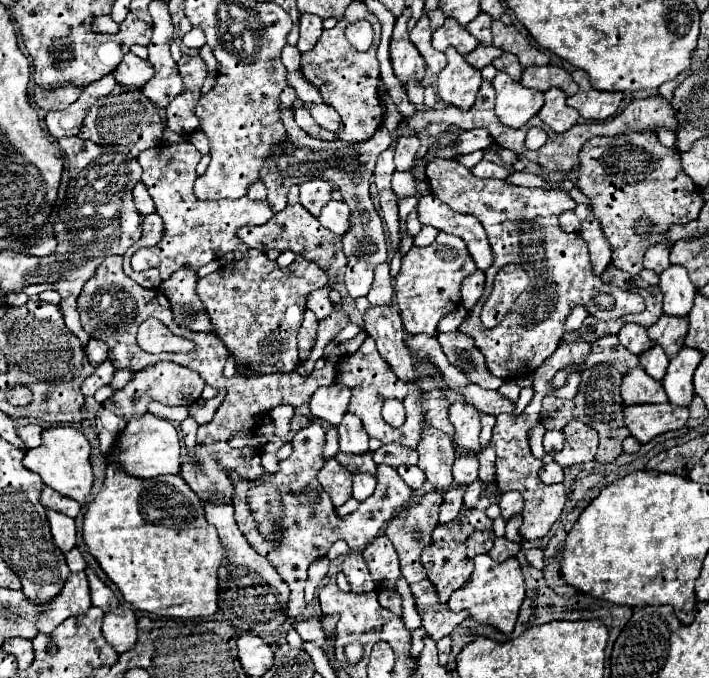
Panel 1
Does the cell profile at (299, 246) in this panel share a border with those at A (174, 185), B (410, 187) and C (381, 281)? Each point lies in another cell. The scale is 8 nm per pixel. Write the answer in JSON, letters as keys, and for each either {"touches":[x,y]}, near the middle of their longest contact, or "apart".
{"A":{"touches":[250,225]},"B":"apart","C":"apart"}

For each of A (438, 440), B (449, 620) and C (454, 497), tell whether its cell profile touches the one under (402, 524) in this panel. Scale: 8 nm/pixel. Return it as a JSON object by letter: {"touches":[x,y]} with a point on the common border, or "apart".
{"A":{"touches":[438,493]},"B":{"touches":[418,581]},"C":{"touches":[440,510]}}

